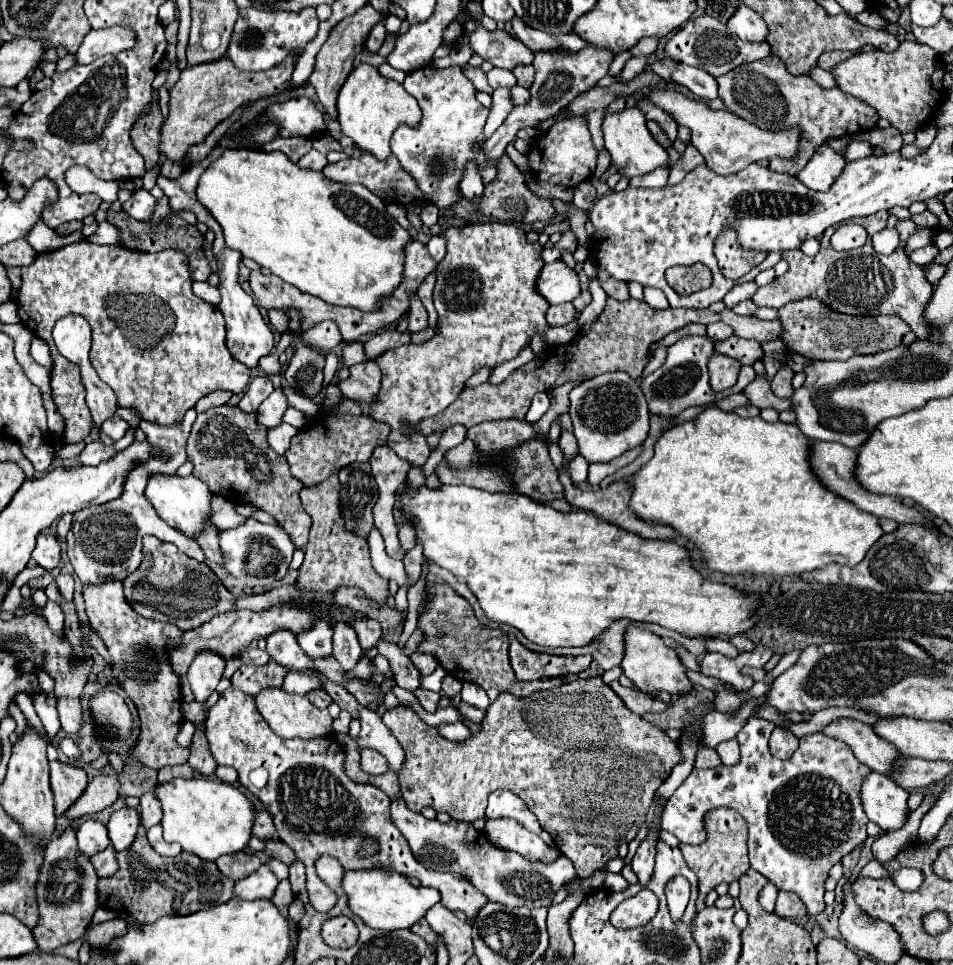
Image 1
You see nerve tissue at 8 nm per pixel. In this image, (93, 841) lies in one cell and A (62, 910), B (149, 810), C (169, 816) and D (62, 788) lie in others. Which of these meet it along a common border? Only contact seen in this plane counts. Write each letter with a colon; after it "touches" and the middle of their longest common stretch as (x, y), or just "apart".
A: touches (77, 843)
B: apart
C: apart
D: apart

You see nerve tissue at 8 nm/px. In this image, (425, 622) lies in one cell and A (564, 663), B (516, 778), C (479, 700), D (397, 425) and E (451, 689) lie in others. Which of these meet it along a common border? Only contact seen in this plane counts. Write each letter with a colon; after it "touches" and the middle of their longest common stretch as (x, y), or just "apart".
A: touches (514, 672)
B: touches (527, 695)
C: touches (481, 688)
D: apart
E: touches (455, 677)

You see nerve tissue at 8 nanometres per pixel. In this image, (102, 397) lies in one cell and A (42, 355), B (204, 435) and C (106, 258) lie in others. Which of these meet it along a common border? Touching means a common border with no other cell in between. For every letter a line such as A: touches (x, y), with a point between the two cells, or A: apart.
A: apart
B: apart
C: touches (104, 382)

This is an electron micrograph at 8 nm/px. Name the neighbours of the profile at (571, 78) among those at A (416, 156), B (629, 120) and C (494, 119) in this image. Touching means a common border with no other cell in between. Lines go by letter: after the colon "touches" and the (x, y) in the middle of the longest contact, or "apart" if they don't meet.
A: touches (485, 152)
B: apart
C: touches (502, 122)

